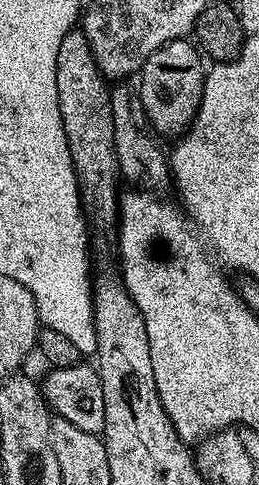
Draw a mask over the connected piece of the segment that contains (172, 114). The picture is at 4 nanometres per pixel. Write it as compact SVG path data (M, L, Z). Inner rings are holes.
M180 40L157 48L157 52L153 52L149 60L145 60L143 69L138 75L137 97L145 106L150 129L156 135L182 135L199 110L203 95L205 65L203 66L204 59L200 51L192 43L191 47L189 43L190 41Z

